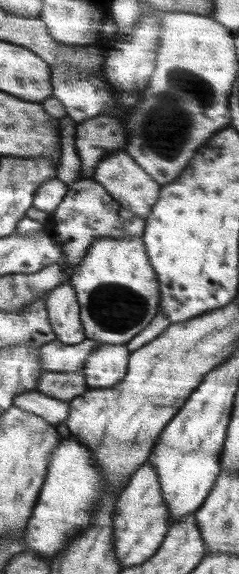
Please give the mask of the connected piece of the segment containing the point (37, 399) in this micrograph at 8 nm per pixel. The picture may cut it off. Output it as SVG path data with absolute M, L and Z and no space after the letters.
M36 390L18 395L16 406L43 416L53 425L65 423L70 415L70 404L67 401L56 399Z

